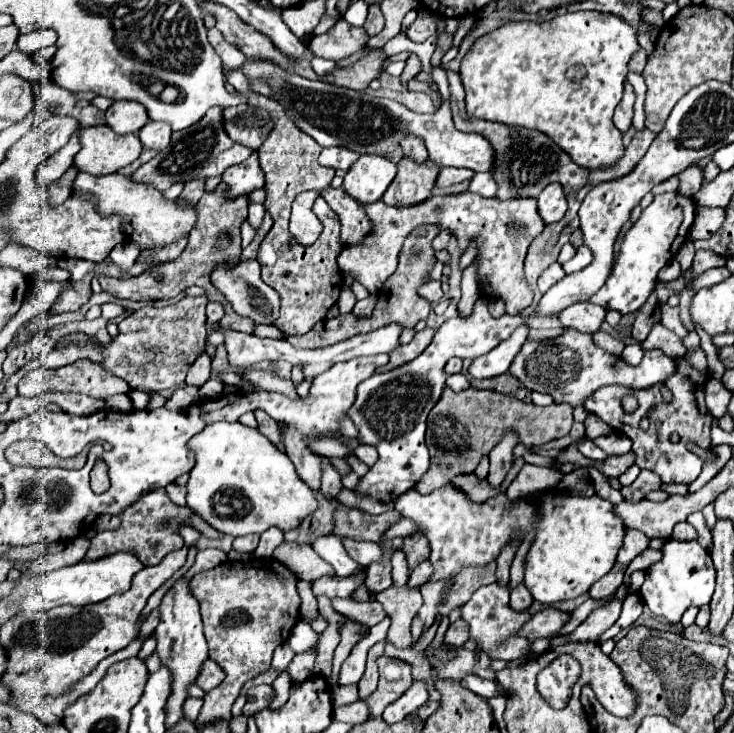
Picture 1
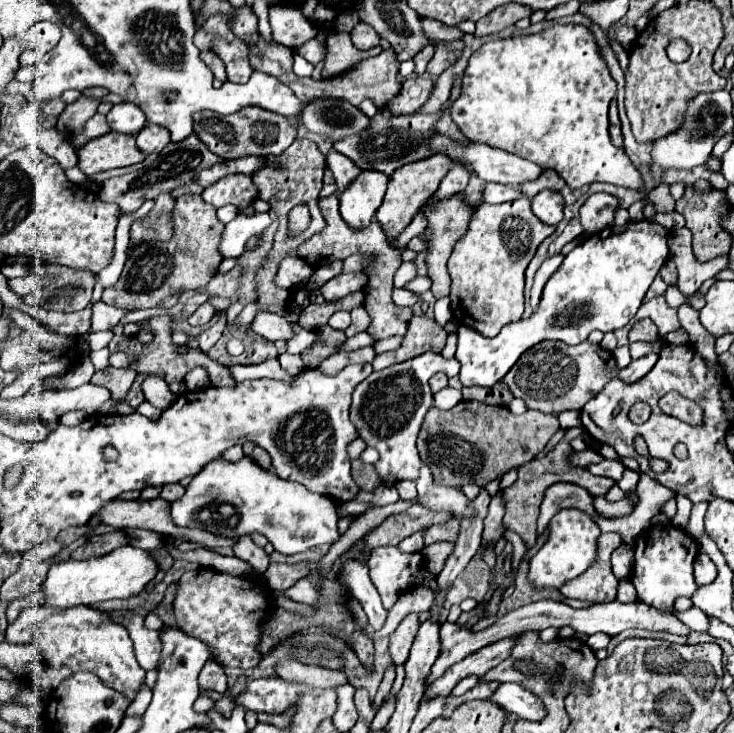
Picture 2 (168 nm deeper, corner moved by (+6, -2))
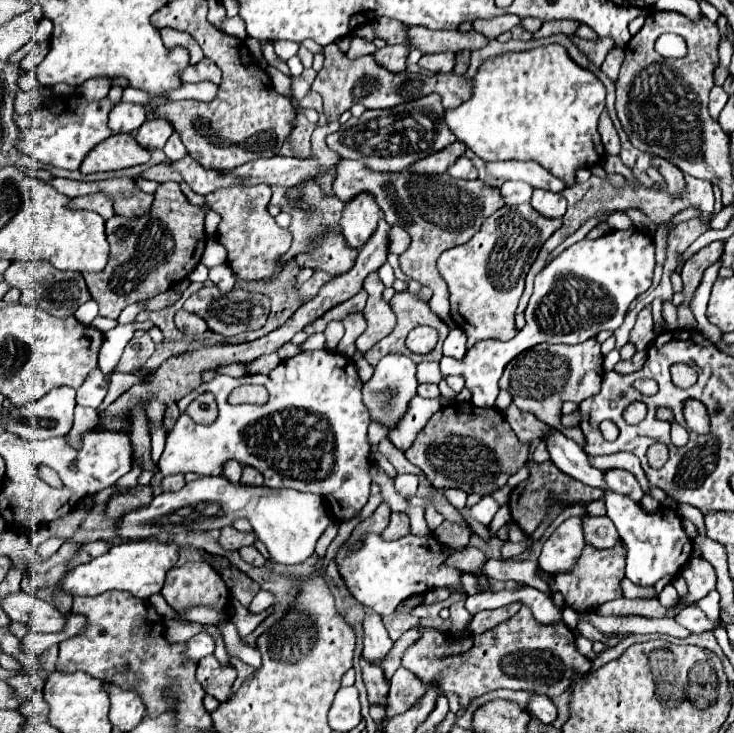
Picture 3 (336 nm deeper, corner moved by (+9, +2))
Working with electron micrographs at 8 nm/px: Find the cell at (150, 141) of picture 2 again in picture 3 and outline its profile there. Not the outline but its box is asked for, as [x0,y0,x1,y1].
[137,119,173,149]

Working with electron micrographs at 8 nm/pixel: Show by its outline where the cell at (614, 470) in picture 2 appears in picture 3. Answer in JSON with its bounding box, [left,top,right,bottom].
[605,469,643,501]

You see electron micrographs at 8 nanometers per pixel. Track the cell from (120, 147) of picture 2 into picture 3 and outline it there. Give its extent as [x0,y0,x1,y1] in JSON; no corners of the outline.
[81,133,151,173]

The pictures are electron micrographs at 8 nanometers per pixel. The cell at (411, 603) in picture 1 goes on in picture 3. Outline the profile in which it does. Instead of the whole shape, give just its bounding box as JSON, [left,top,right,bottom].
[403,607,591,715]

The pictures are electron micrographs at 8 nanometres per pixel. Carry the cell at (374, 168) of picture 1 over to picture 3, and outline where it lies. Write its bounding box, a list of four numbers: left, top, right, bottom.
[341,193,379,249]

